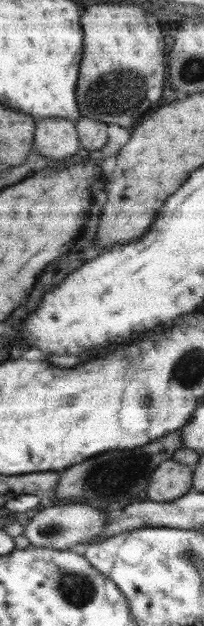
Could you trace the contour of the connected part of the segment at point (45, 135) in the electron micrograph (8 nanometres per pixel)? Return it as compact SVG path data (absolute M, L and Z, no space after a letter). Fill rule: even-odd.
M61 117L36 120L34 147L39 154L48 158L50 164L61 163L71 158L82 148L76 122Z

